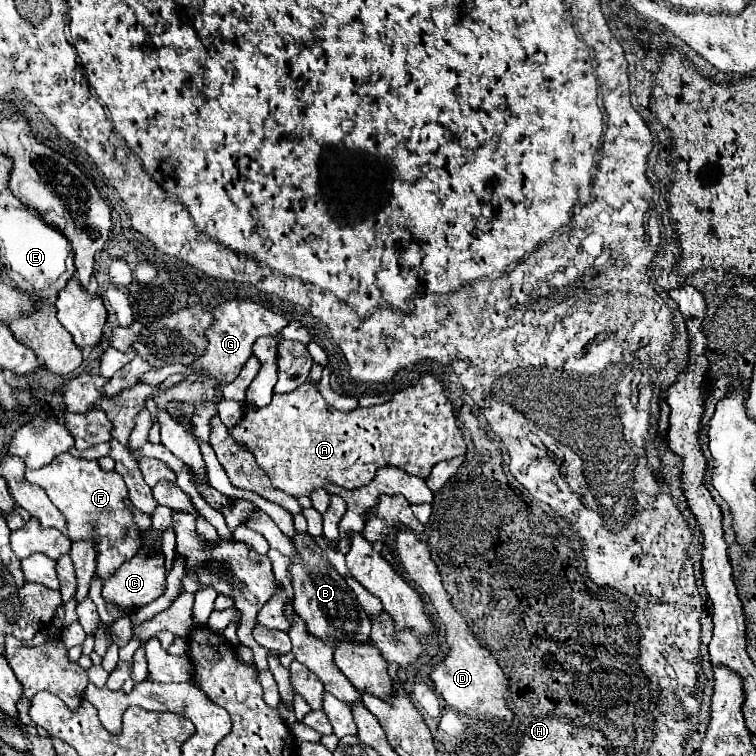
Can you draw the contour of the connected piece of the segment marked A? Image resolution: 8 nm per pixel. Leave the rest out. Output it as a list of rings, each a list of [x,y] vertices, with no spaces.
[[[424,374],[414,386],[394,394],[394,398],[386,404],[356,408],[352,412],[340,412],[328,406],[318,392],[318,386],[312,382],[304,382],[294,392],[274,394],[272,402],[264,408],[244,406],[242,418],[236,426],[228,428],[228,432],[238,444],[254,454],[258,466],[272,480],[272,486],[292,496],[306,496],[316,488],[324,488],[324,484],[336,484],[346,490],[356,490],[370,484],[376,470],[384,466],[396,466],[412,476],[426,480],[438,462],[464,456],[468,450],[464,436],[456,424],[454,406],[448,400],[442,384],[432,374]]]

